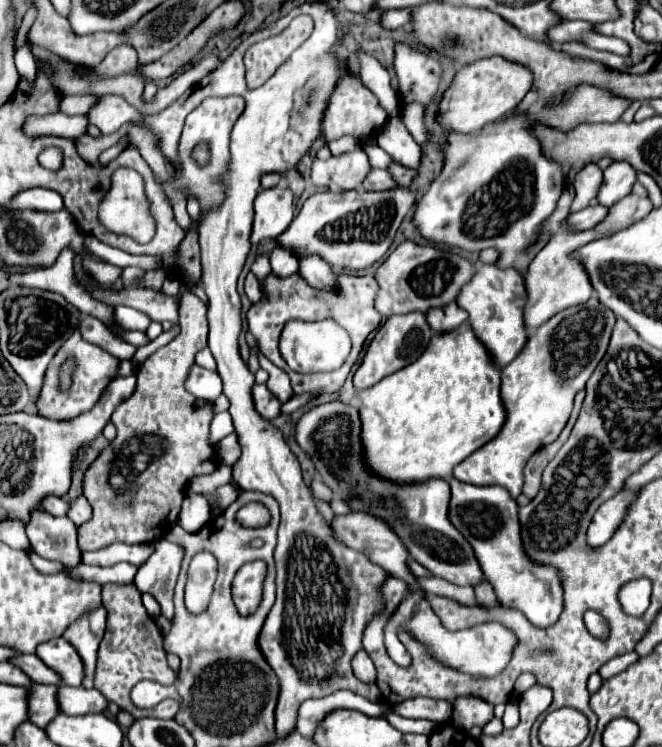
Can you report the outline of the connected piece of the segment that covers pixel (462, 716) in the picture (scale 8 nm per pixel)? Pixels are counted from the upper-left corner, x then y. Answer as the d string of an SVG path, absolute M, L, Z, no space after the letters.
M458 697L450 723L456 729L470 731L472 727L484 727L494 717L492 711L494 707L478 697Z

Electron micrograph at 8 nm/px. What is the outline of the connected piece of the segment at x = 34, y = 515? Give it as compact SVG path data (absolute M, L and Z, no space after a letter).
M32 509L30 513L30 521L26 525L26 535L30 539L32 551L38 553L44 559L50 561L58 561L66 567L78 567L82 565L82 553L76 545L76 525L68 519L68 517L54 517L50 513L46 513L44 509Z

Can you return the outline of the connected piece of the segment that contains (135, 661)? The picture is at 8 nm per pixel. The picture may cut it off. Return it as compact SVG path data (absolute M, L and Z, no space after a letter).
M132 583L128 585L104 585L102 587L102 605L108 611L106 635L98 649L98 665L94 687L108 699L114 701L120 709L128 711L134 719L140 717L156 717L156 719L172 719L178 711L178 703L160 703L152 709L138 709L130 701L130 689L144 679L158 681L162 685L172 685L176 681L176 673L170 669L166 661L166 651L162 645L162 631L156 621L146 613L140 593Z

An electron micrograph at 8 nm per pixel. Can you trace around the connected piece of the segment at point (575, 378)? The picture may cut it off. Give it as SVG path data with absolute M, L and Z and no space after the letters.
M596 297L588 299L582 305L568 307L564 311L556 313L554 317L550 317L546 323L542 323L536 329L534 337L532 335L528 337L528 341L526 341L524 349L518 353L518 357L502 369L500 393L502 393L506 413L508 413L508 419L504 423L502 431L498 433L498 437L494 437L494 441L490 441L488 445L478 449L478 453L474 453L466 461L462 461L462 465L456 465L454 477L464 483L472 483L472 485L500 485L500 487L508 489L512 497L518 497L520 489L522 489L522 469L524 469L528 457L542 445L552 443L564 429L564 425L572 413L572 403L574 403L576 393L580 389L584 389L586 381L590 379L596 365L600 363L600 359L606 353L614 323L616 323L616 315L610 309L606 309Z

